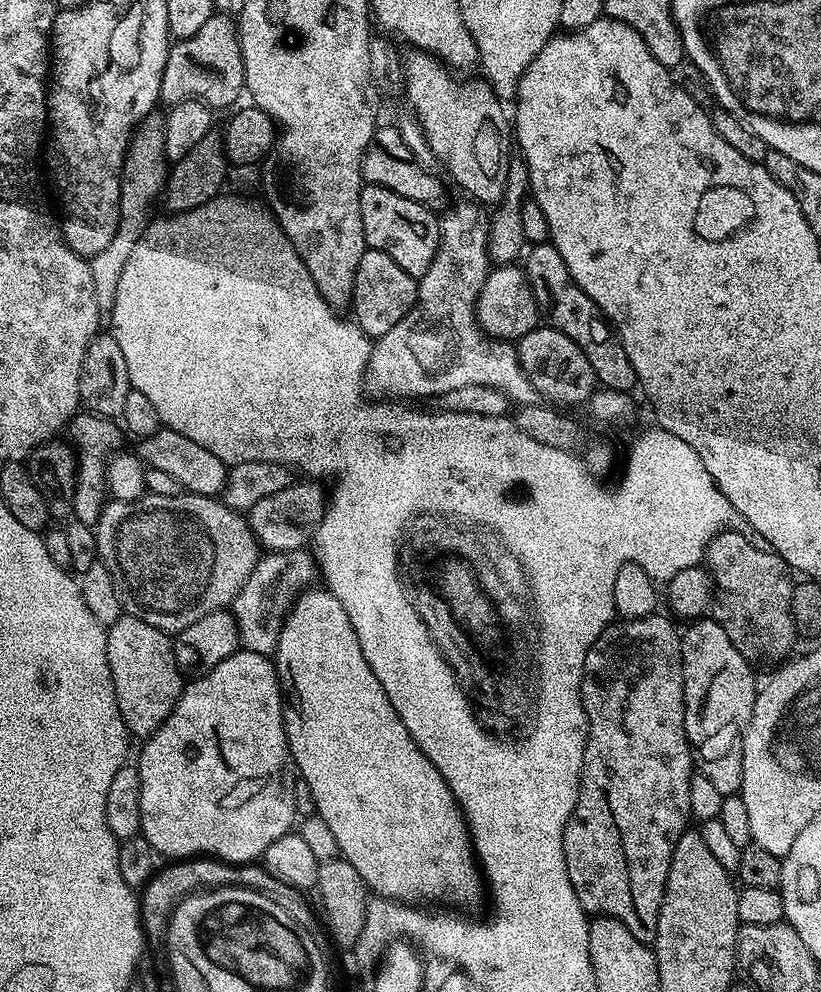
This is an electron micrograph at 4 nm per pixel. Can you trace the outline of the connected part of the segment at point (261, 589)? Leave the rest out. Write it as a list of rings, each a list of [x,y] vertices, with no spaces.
[[[311,551],[269,552],[261,555],[256,569],[252,571],[250,578],[246,578],[246,586],[238,590],[230,605],[232,617],[238,626],[241,649],[271,657],[278,646],[280,632],[284,629],[284,619],[288,617],[297,597],[297,593],[288,592],[288,588],[307,589],[317,576],[316,559],[312,557]]]

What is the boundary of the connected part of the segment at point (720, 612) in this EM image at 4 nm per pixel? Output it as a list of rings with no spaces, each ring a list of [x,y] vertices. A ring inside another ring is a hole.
[[[720,530],[709,539],[703,563],[714,585],[710,616],[720,623],[722,630],[726,630],[738,654],[742,654],[742,658],[746,658],[749,664],[776,666],[789,659],[791,652],[788,651],[792,643],[798,640],[790,614],[794,576],[777,552],[748,538],[742,532]]]

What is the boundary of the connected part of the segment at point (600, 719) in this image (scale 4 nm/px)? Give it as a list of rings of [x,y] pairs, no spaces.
[[[653,614],[637,620],[621,619],[619,622],[609,624],[602,630],[602,634],[594,642],[594,646],[590,646],[590,650],[586,654],[586,666],[582,674],[580,693],[582,694],[582,706],[586,710],[588,719],[588,741],[584,747],[578,798],[564,831],[566,870],[570,874],[574,894],[578,894],[578,902],[583,906],[585,913],[609,916],[622,922],[622,926],[626,926],[626,930],[630,930],[630,934],[634,934],[634,938],[638,938],[647,945],[651,945],[656,939],[658,914],[666,890],[666,878],[670,870],[670,858],[674,854],[674,846],[690,824],[692,814],[690,810],[690,778],[694,775],[692,747],[688,744],[686,726],[684,725],[684,663],[680,653],[682,636],[679,631],[676,633],[675,626],[666,617],[660,615]]]

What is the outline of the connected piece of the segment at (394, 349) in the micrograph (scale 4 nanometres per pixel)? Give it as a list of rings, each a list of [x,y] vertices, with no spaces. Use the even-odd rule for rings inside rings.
[[[468,198],[460,199],[464,200],[458,201],[445,216],[441,215],[439,217],[440,241],[438,242],[438,250],[434,254],[434,262],[430,262],[430,270],[426,270],[426,274],[419,277],[418,287],[416,289],[416,305],[408,311],[406,318],[402,318],[402,322],[398,322],[398,326],[386,330],[386,334],[379,336],[375,343],[373,343],[368,364],[364,367],[364,375],[362,377],[363,391],[372,398],[387,398],[392,402],[404,402],[409,399],[407,396],[425,396],[425,398],[431,398],[433,396],[446,394],[446,390],[459,390],[461,386],[490,386],[494,390],[506,394],[508,400],[513,405],[539,404],[542,400],[541,394],[534,384],[530,382],[530,378],[524,373],[524,368],[520,365],[520,354],[517,345],[506,340],[492,339],[491,336],[488,336],[480,329],[480,324],[476,320],[476,299],[490,271],[488,256],[489,217],[486,215],[485,209],[481,207],[479,203],[473,202]]]

